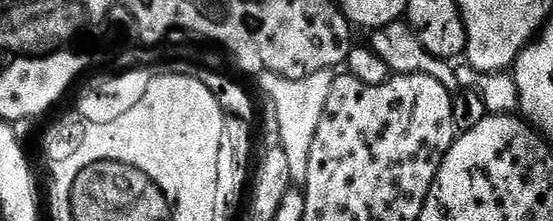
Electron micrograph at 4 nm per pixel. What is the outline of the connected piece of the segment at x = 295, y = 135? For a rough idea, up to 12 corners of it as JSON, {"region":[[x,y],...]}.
{"region":[[264,71],[256,83],[277,112],[293,186],[310,147],[337,72],[305,79]]}

